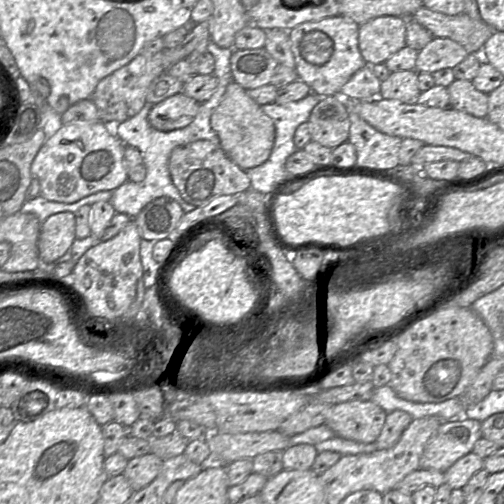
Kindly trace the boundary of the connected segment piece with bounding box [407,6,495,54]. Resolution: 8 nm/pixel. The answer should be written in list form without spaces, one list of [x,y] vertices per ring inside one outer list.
[[[422,6],[407,19],[413,20],[423,26],[433,37],[449,38],[459,43],[469,54],[481,54],[484,43],[495,32],[483,20],[474,20],[464,12],[457,15],[446,15]]]

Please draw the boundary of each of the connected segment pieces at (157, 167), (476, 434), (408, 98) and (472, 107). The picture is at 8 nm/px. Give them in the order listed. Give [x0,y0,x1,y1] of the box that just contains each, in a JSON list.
[[15,42,234,227],[420,416,481,472],[379,70,420,104],[447,79,488,118]]

